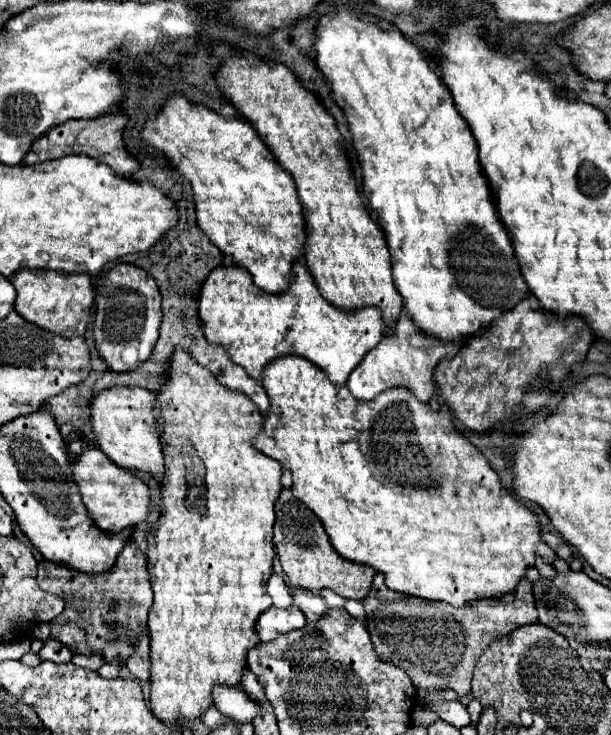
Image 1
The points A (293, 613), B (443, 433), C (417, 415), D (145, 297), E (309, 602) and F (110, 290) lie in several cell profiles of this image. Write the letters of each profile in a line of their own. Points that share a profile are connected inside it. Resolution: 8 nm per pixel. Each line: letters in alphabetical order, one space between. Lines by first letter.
A
B C
D F
E

